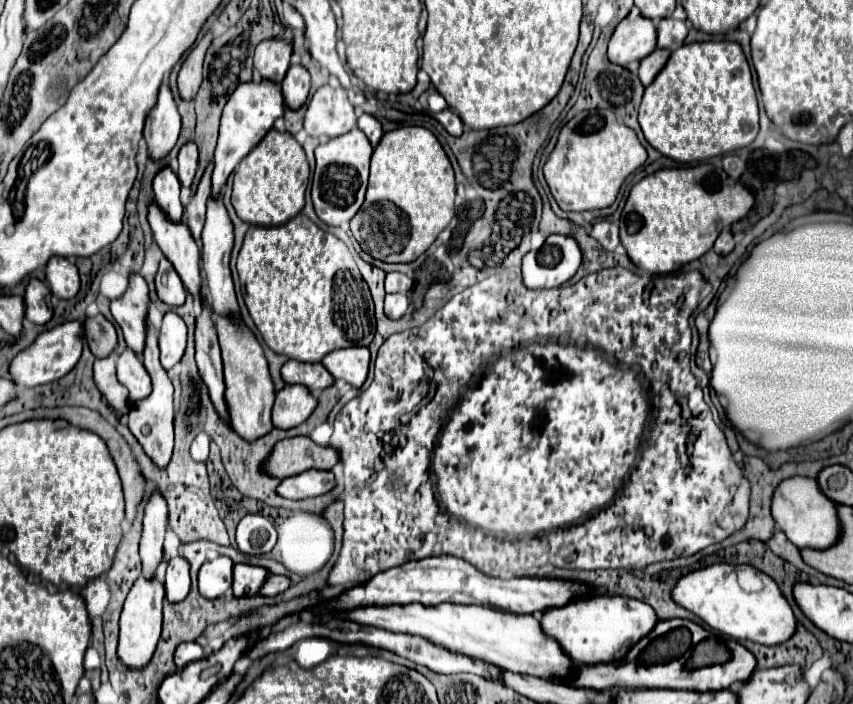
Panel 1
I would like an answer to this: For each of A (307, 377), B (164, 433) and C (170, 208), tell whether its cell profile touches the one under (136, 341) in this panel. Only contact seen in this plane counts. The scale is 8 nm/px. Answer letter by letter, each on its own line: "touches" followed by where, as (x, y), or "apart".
A: apart
B: touches (146, 339)
C: apart

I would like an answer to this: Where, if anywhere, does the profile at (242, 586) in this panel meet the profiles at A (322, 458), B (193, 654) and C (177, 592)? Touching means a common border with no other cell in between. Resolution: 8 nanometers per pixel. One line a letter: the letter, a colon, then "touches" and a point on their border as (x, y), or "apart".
A: apart
B: apart
C: apart

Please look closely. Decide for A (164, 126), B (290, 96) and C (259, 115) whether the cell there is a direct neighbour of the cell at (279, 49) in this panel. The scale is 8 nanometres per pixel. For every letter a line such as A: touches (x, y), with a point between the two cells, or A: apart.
A: apart
B: touches (285, 74)
C: touches (271, 81)

